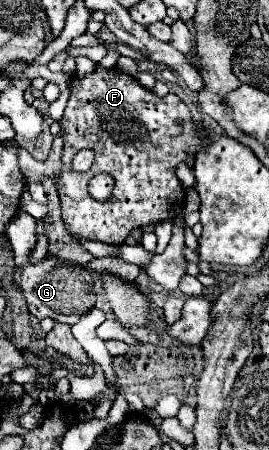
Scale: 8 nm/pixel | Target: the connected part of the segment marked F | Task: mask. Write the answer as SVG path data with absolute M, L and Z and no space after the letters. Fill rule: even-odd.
M112 68L112 70L92 70L88 74L70 76L70 98L60 120L62 138L64 138L64 156L62 156L62 176L58 180L62 218L70 234L84 236L88 240L98 240L104 244L122 244L124 238L134 230L146 224L158 224L164 220L174 220L184 210L184 186L176 178L176 166L186 162L186 150L190 146L200 146L200 134L192 126L190 110L186 104L180 104L176 94L164 98L142 88L136 78ZM182 120L182 126L176 122ZM80 148L94 150L94 164L88 172L74 172L70 162ZM106 172L114 178L112 194L106 202L96 202L88 192L88 182L94 174Z

